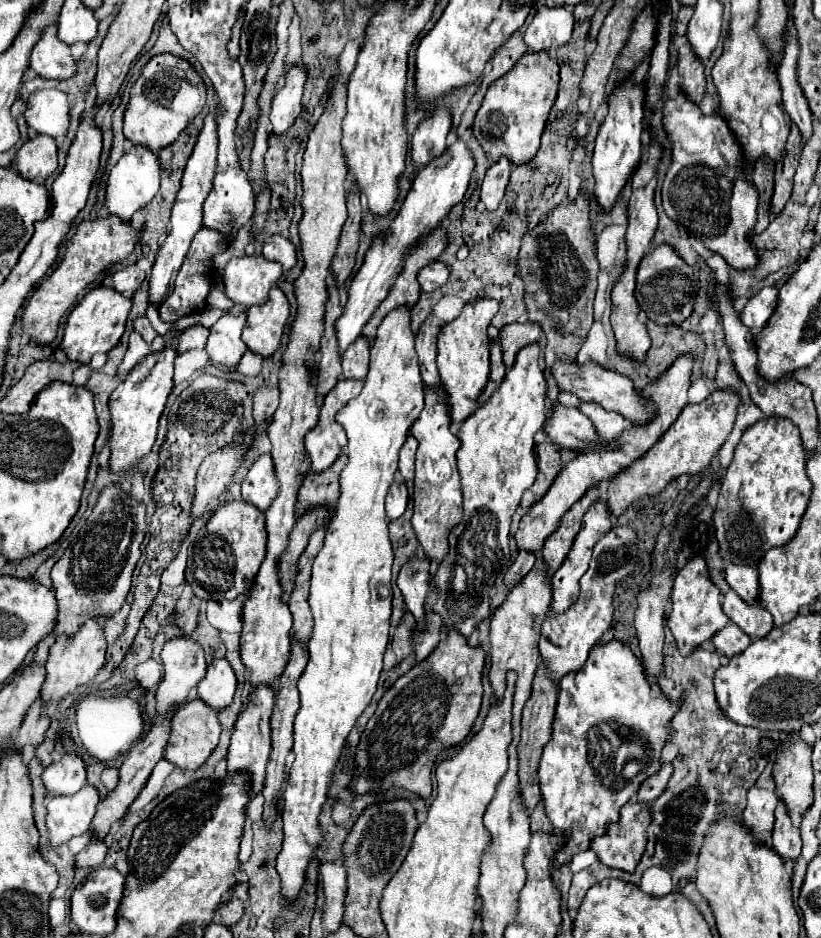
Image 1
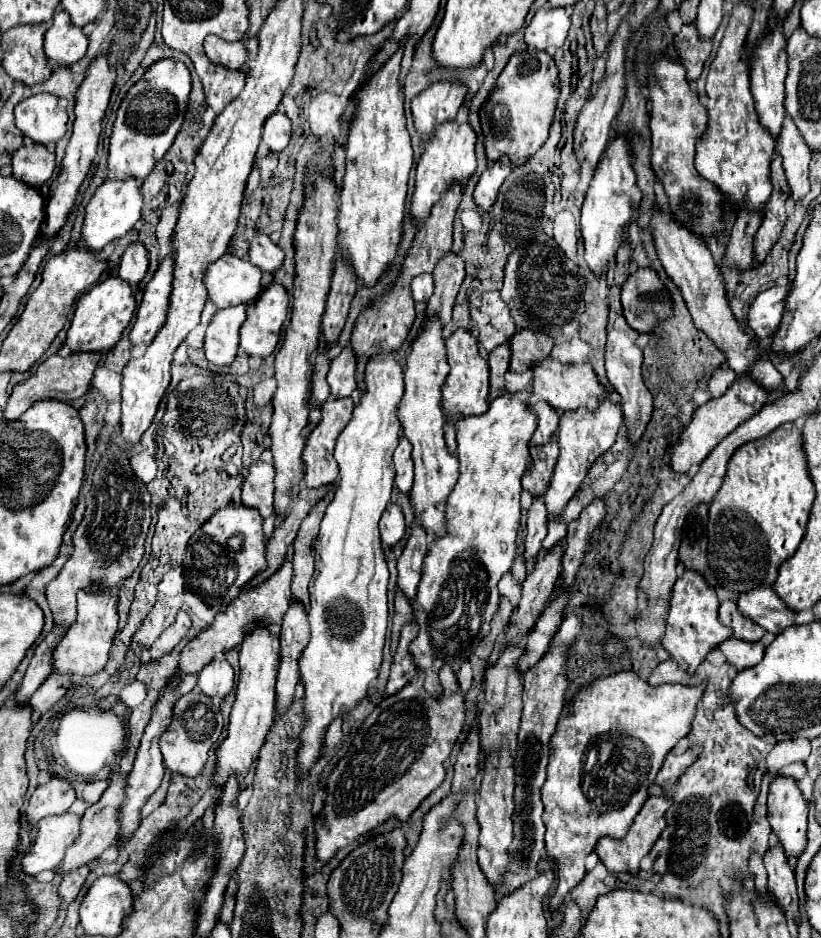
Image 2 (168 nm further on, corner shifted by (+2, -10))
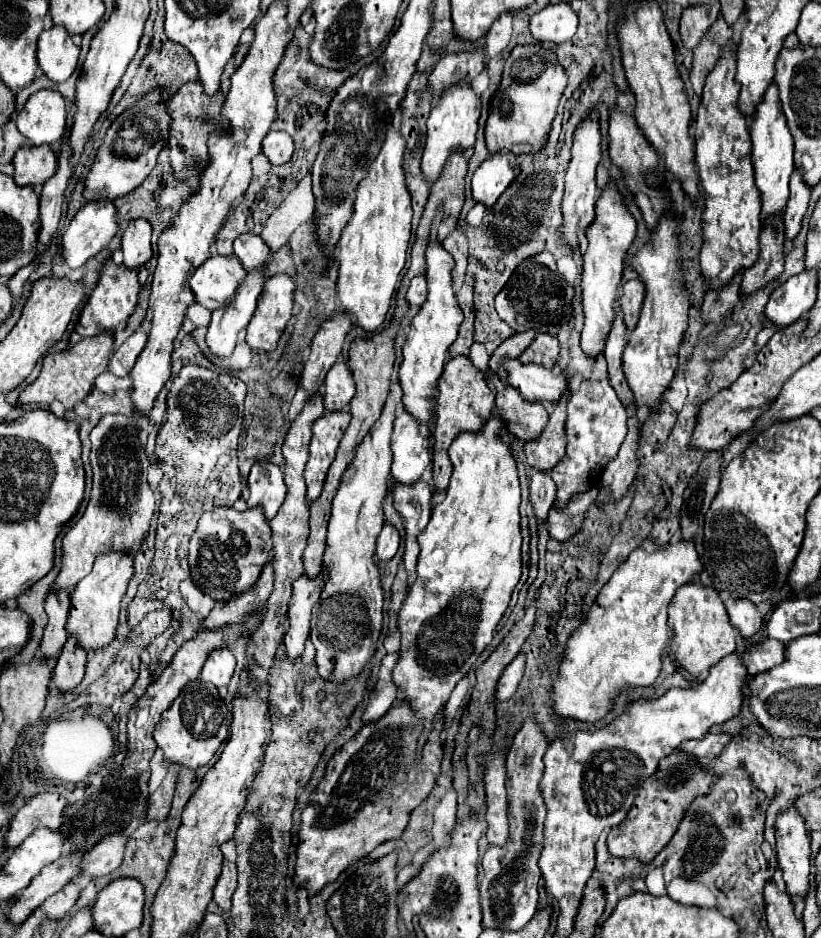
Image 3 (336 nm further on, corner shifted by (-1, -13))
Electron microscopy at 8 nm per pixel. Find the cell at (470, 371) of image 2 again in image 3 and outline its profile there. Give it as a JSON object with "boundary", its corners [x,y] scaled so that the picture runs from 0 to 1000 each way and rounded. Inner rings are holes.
{"boundary":[[[552,381],[544,385],[540,400],[535,402],[535,423],[532,423],[532,447],[530,447],[530,459],[527,459],[527,515],[530,526],[542,523],[549,509],[549,491],[544,487],[544,479],[552,472],[552,468],[566,459],[581,462],[591,453],[591,449],[598,445],[600,432],[603,432],[603,419],[593,410],[593,404],[586,393],[581,393],[569,381]]]}

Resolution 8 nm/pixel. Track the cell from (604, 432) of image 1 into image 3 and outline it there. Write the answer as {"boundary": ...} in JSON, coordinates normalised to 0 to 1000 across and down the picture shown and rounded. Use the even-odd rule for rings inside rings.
{"boundary":[[[710,404],[705,415],[695,419],[691,430],[691,483],[674,498],[671,509],[678,517],[678,536],[691,536],[695,526],[710,526],[730,515],[737,496],[749,487],[764,464],[764,442],[752,419],[739,404],[720,406]]]}

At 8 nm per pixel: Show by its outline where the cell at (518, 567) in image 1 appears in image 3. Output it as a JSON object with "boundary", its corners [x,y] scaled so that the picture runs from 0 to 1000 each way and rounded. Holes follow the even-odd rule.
{"boundary":[[[652,502],[647,506],[647,515],[644,515],[644,530],[647,530],[647,538],[652,545],[652,551],[664,555],[666,547],[676,534],[676,515],[666,504]]]}

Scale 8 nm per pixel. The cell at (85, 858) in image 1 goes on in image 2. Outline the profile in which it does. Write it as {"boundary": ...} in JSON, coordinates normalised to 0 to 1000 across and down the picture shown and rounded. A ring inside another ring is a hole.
{"boundary":[[[107,921],[105,923],[97,923],[95,928],[88,928],[88,930],[78,932],[78,936],[76,936],[73,945],[71,945],[71,953],[73,953],[73,957],[80,964],[85,964],[93,957],[93,953],[97,951],[102,938],[107,936],[107,932],[110,932],[110,923]]]}

